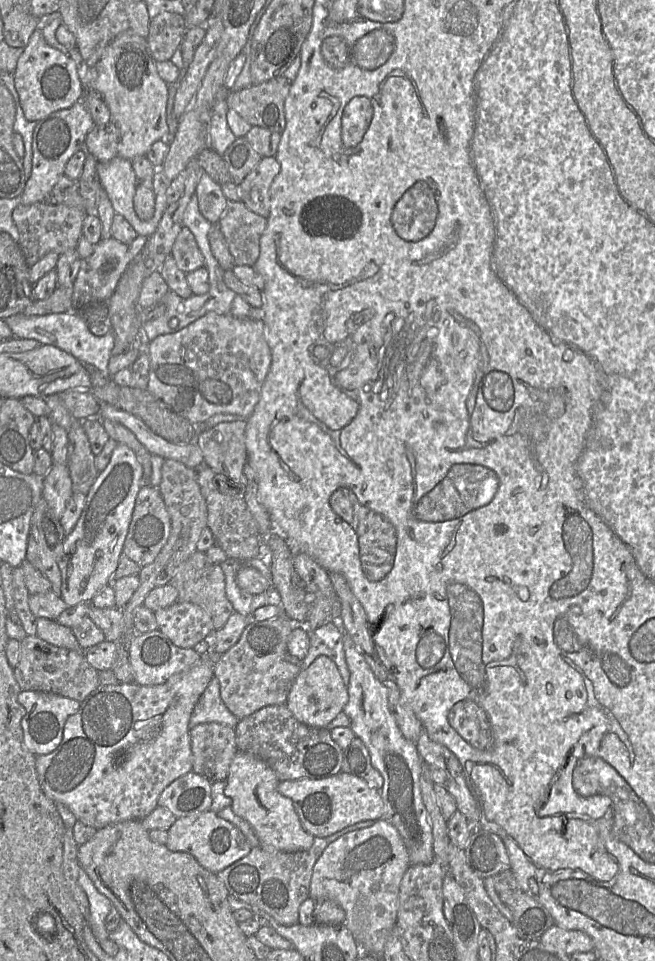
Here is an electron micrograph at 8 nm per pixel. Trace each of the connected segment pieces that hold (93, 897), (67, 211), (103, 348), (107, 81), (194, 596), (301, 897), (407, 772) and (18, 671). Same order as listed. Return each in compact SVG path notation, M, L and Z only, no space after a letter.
M81 867L78 884L85 892L89 903L87 926L98 942L108 939L109 933L105 928L105 919L113 907L111 902L95 888L91 879Z
M38 202L31 205L19 204L12 212L12 219L17 227L18 245L29 267L36 264L49 252L61 255L68 250L76 250L82 237L83 222L87 213L63 204Z
M78 311L54 313L43 316L14 315L5 319L6 324L18 339L36 340L41 345L54 346L72 355L81 364L96 367L102 374L108 373L111 351L114 347L114 333L109 331L103 336L95 336L89 330L89 325Z
M124 32L118 35L104 50L101 59L89 67L86 91L100 94L120 131L118 156L132 160L146 155L152 144L162 140L169 146L173 135L166 122L168 84L159 76L147 39Z
M195 551L176 570L169 583L178 591L179 602L189 602L204 609L212 620L214 631L222 628L234 612L226 597L225 576L219 564L212 563L204 552Z
M315 838L310 849L300 852L253 847L246 857L216 875L230 896L249 904L261 916L292 926L299 923L299 907L309 897L313 867L328 845L325 838Z
M345 632L343 648L350 672L347 685L349 697L343 713L349 718L355 736L367 747L372 766L383 778L383 787L379 790L384 803L381 819L391 823L398 831L408 851L410 865L430 864L435 860L435 855L432 827L421 795L420 776L424 762L415 743L402 735L389 708L387 688L376 678L352 638Z
M27 635L20 641L20 658L13 669L21 691L53 693L82 702L99 687L98 672L85 657L85 651L58 647L37 635Z

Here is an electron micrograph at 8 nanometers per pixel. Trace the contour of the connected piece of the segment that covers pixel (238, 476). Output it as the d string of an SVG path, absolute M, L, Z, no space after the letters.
M246 420L220 423L202 431L195 442L202 452L204 465L226 476L243 492L246 486L243 469L247 463L245 428Z

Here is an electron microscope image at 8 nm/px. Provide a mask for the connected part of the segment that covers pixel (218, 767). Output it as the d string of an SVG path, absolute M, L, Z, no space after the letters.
M216 722L201 723L191 727L189 734L193 756L192 772L206 777L210 782L226 780L230 764L238 752L235 728Z

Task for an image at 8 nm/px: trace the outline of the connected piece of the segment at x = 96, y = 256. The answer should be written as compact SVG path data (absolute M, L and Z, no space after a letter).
M138 235L131 243L122 243L114 238L101 240L92 255L81 260L73 284L73 309L82 309L93 302L107 302L113 295L118 282L134 258L142 252L149 237Z

